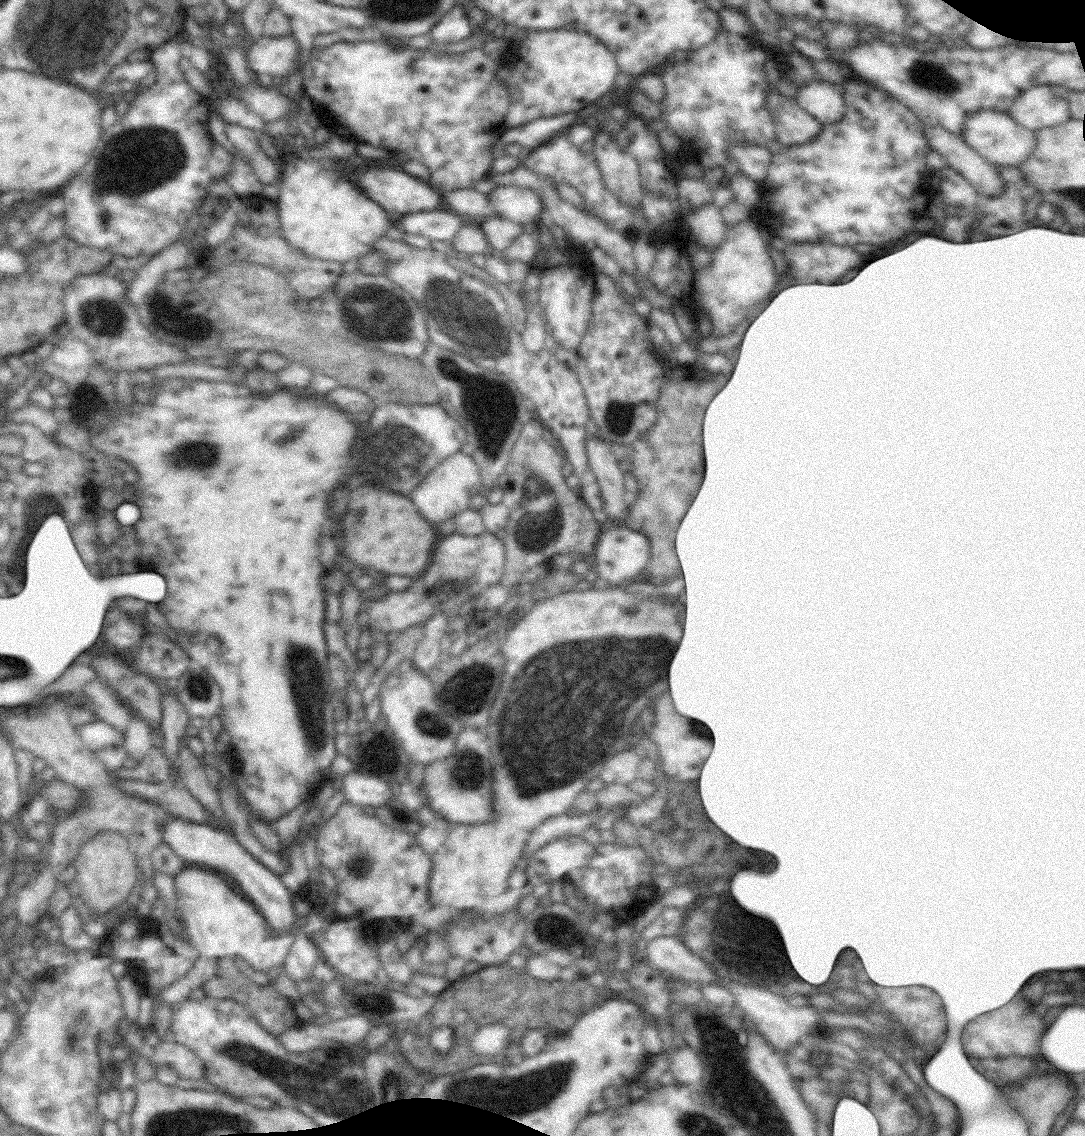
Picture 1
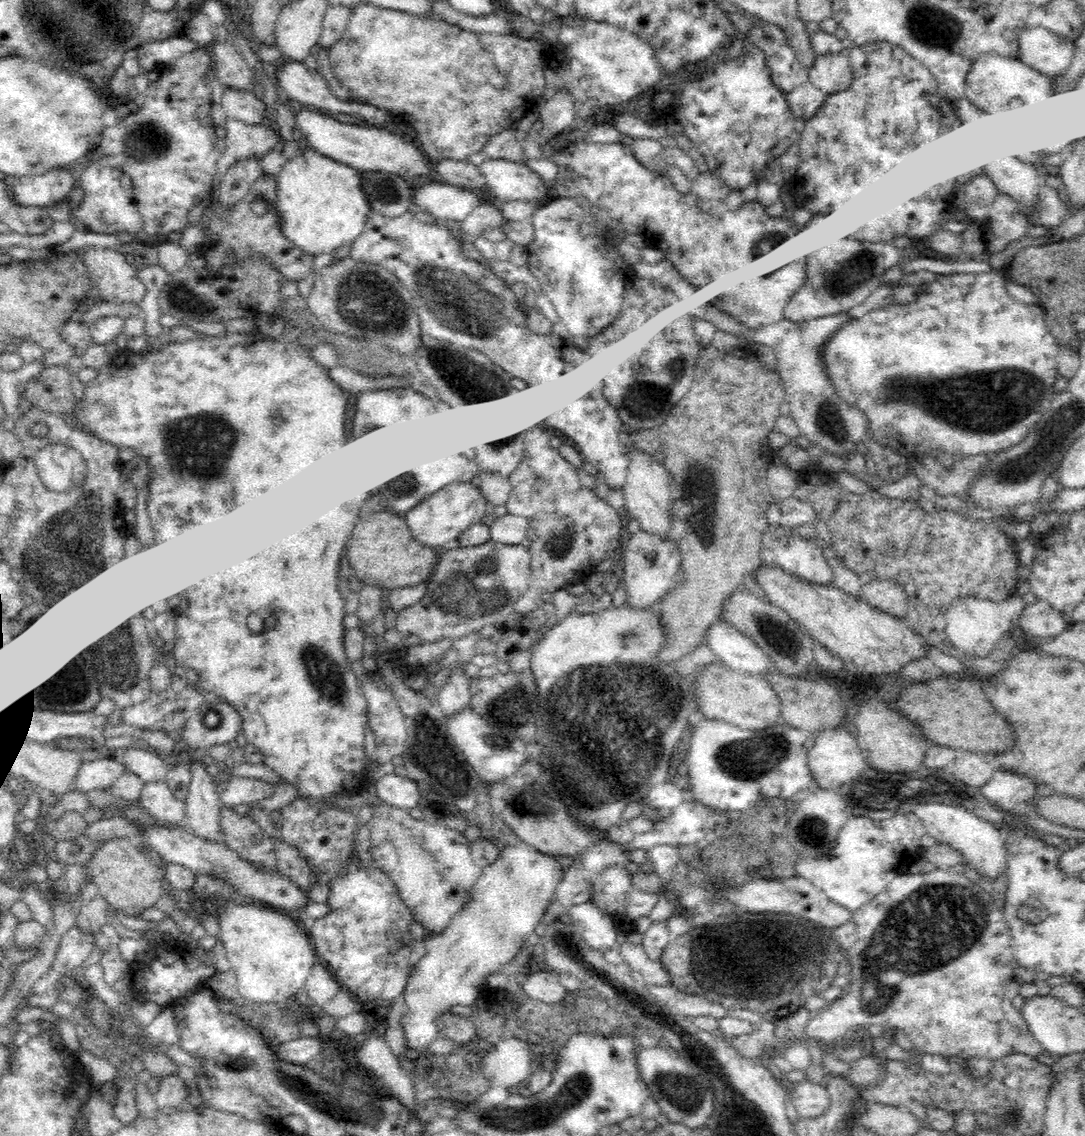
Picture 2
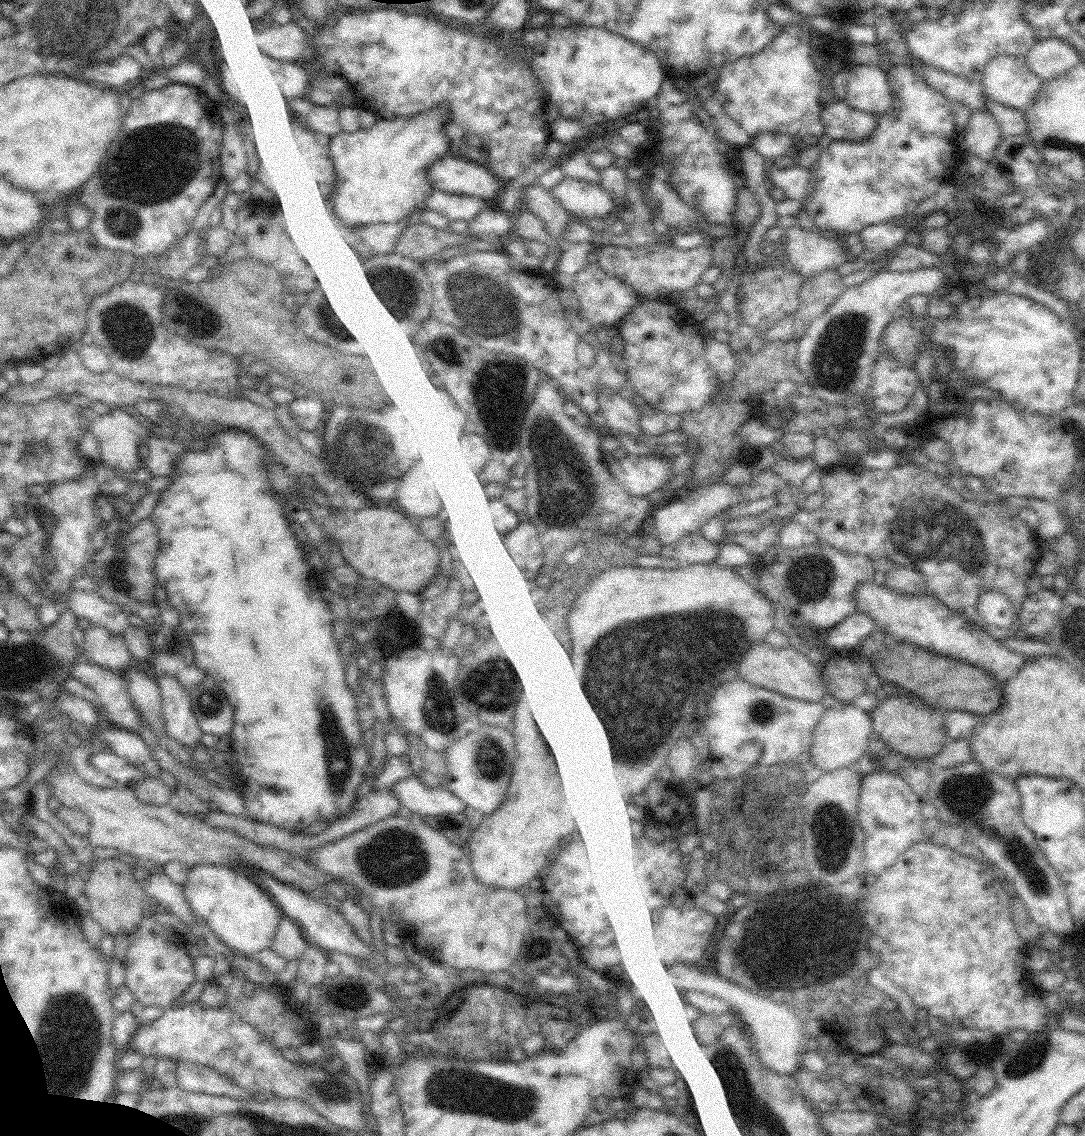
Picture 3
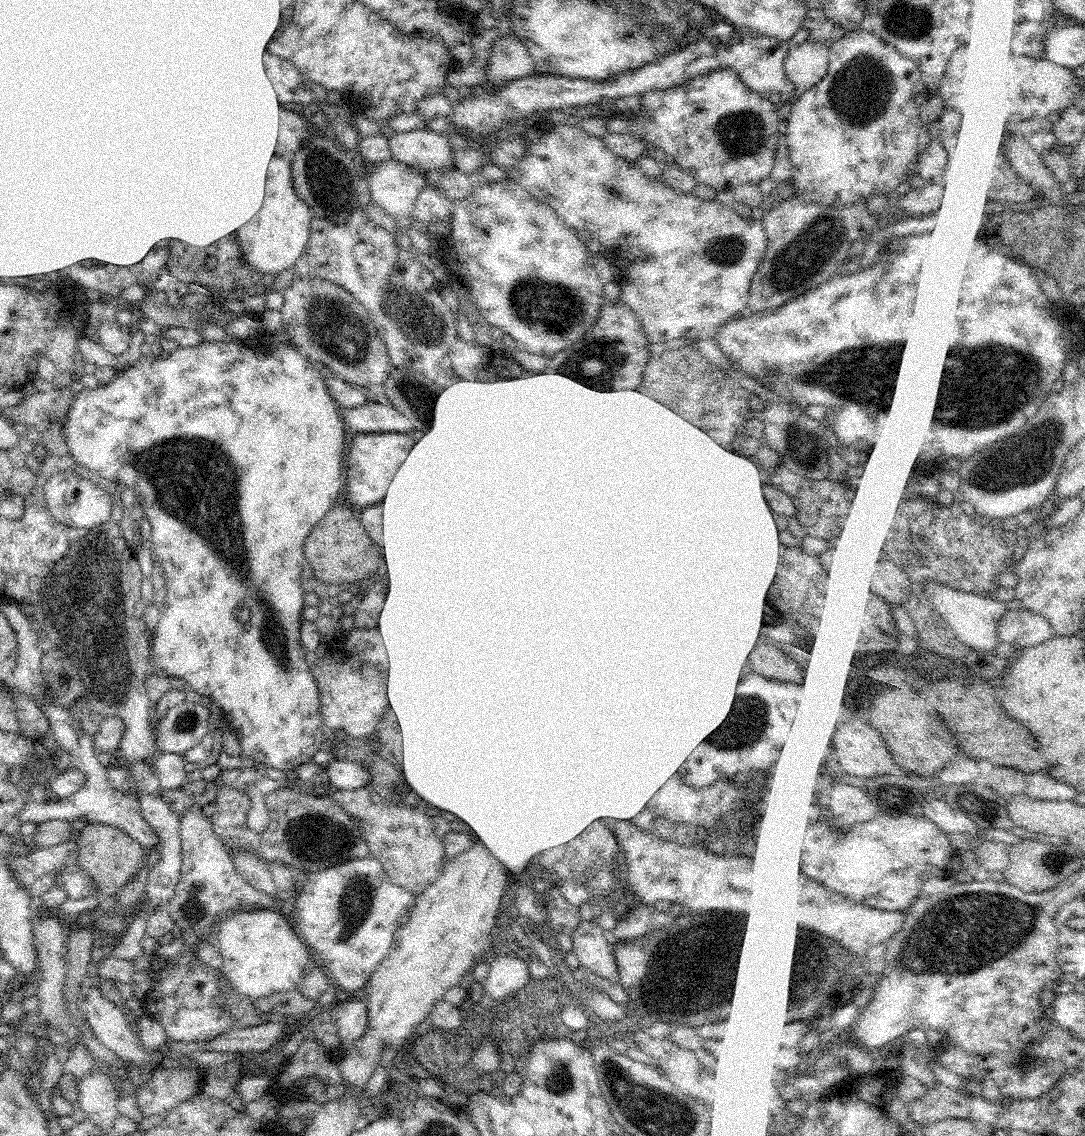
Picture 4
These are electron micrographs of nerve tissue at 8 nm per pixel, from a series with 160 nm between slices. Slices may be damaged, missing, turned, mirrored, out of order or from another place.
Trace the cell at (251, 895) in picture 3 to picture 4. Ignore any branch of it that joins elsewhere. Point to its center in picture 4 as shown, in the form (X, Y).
(262, 956)

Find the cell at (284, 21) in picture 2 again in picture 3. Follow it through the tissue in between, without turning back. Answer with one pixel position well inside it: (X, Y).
(286, 42)

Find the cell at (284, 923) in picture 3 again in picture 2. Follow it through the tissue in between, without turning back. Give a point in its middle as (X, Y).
(321, 986)

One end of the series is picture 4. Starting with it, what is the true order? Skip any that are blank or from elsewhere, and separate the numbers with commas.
4, 2, 1, 3

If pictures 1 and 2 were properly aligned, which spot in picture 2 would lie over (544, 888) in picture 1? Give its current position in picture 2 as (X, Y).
(559, 912)

